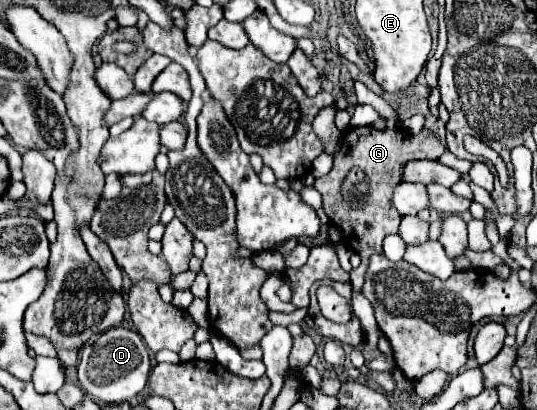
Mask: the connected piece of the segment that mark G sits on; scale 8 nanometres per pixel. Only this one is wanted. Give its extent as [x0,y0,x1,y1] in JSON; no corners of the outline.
[314,126,446,290]

